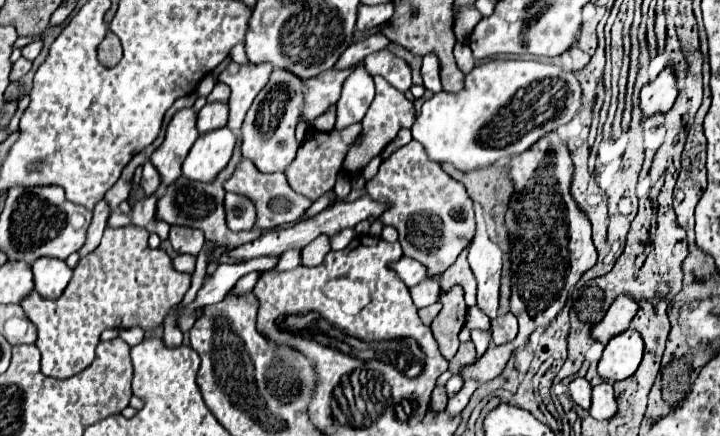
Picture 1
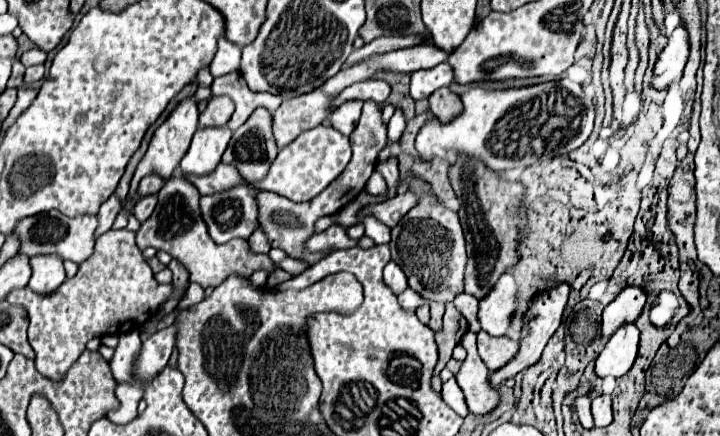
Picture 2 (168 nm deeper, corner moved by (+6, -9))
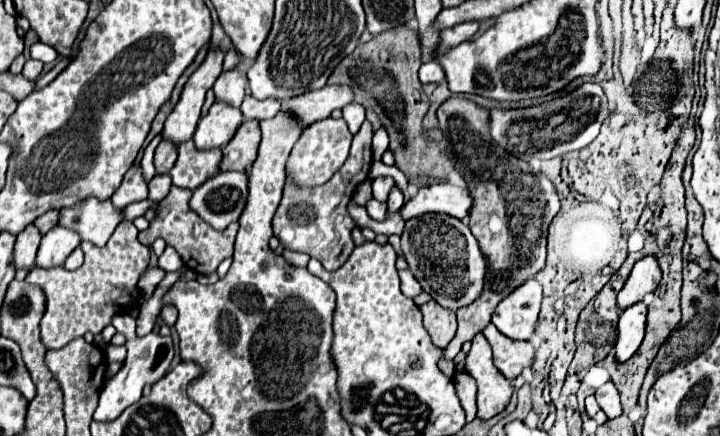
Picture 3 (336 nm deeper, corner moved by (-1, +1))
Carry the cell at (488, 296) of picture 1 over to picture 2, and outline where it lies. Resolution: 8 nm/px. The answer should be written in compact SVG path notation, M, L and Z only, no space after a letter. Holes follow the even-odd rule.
M504 273L496 287L480 301L478 319L482 329L492 337L508 333L512 317L518 307L518 285L510 273Z

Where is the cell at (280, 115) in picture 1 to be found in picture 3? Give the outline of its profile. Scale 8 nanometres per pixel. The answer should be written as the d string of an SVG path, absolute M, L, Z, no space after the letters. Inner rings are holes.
M257 119L245 121L229 145L223 147L223 165L221 171L249 171L259 149L261 127Z

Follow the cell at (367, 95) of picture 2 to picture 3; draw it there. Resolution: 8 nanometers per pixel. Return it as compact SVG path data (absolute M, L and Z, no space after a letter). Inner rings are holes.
M327 85L317 91L307 91L299 97L283 101L283 109L293 111L303 125L319 121L331 115L333 109L341 109L353 101L353 85Z

